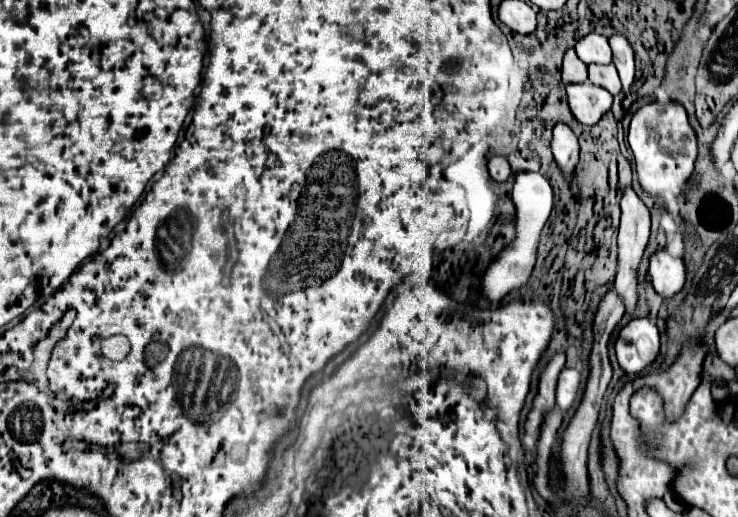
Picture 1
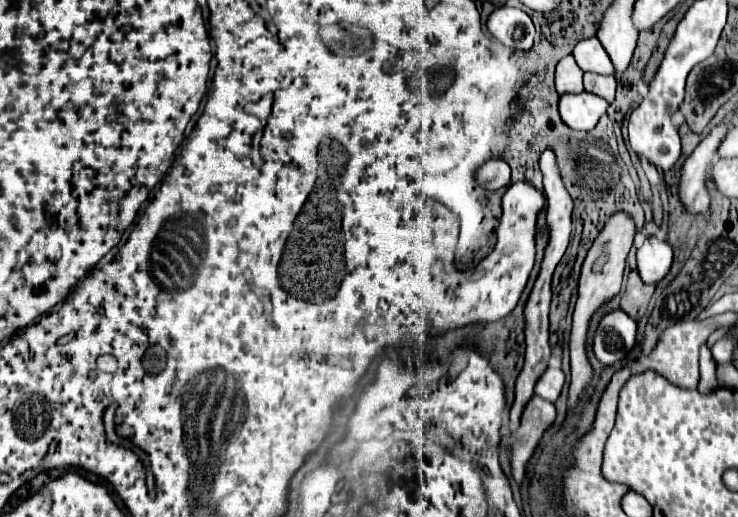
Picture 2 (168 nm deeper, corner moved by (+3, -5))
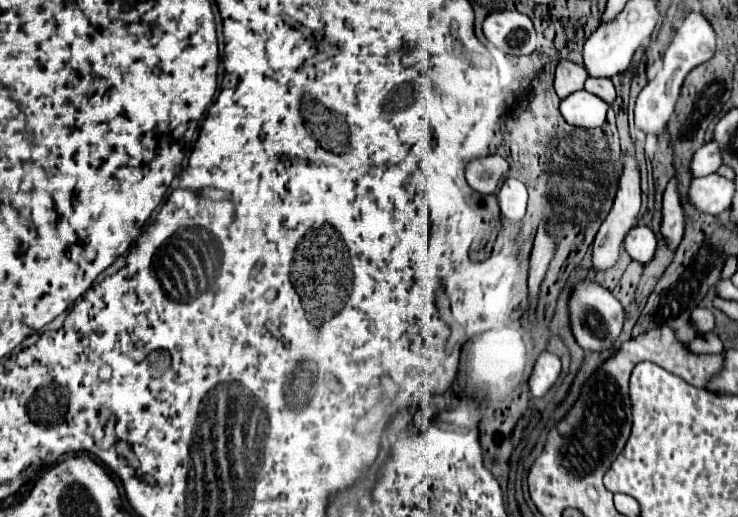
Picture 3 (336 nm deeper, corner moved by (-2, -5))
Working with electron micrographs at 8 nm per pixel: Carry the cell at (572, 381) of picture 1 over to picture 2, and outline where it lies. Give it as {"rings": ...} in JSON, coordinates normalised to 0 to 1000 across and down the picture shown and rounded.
{"rings":[[[743,712],[726,743],[726,762],[743,778],[753,778],[764,747],[764,720],[759,712]]]}

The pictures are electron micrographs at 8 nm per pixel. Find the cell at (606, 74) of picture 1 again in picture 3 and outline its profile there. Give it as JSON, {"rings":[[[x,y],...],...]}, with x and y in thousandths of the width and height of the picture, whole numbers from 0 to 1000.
{"rings":[[[798,147],[793,155],[793,174],[798,174],[801,182],[817,190],[825,201],[831,201],[831,193],[833,193],[833,166],[825,151],[801,151]]]}

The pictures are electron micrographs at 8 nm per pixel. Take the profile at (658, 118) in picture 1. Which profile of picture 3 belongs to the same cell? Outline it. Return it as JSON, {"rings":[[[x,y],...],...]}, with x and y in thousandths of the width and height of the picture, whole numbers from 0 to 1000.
{"rings":[[[936,23],[925,46],[915,58],[915,70],[907,85],[907,93],[898,104],[898,132],[890,139],[885,155],[877,159],[877,166],[866,178],[860,197],[860,244],[869,248],[874,259],[898,259],[904,248],[904,236],[915,213],[915,197],[923,178],[923,162],[928,147],[947,124],[958,120],[969,101],[969,62],[963,46],[953,35],[950,23]]]}

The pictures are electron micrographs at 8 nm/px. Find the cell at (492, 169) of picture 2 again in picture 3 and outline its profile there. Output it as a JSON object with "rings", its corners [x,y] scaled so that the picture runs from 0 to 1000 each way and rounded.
{"rings":[[[663,298],[654,306],[638,309],[630,321],[630,344],[633,344],[633,356],[649,375],[668,375],[679,360],[687,329],[690,329],[690,317],[684,306],[673,298]]]}

